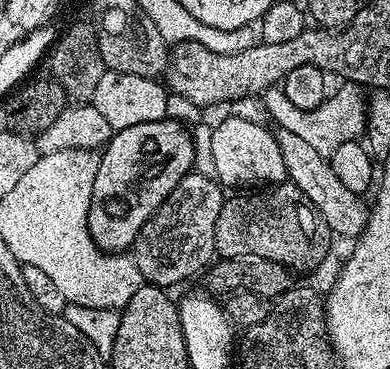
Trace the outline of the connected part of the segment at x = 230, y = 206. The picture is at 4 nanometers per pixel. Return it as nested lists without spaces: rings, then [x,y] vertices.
[[[284,181],[276,186],[270,186],[268,189],[258,190],[256,193],[237,193],[234,195],[237,195],[234,199],[232,199],[232,197],[226,198],[224,205],[219,209],[219,221],[215,221],[215,241],[213,242],[213,249],[220,258],[238,259],[244,255],[254,255],[255,257],[263,257],[264,259],[270,259],[276,263],[281,263],[283,266],[292,269],[294,272],[300,273],[300,271],[315,270],[316,267],[328,257],[331,232],[327,225],[327,221],[323,221],[323,217],[315,208],[313,208],[309,198],[307,198],[293,183]]]

